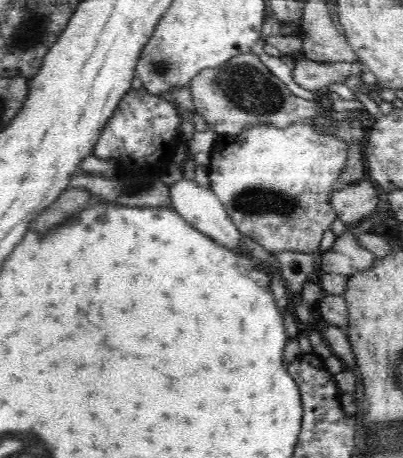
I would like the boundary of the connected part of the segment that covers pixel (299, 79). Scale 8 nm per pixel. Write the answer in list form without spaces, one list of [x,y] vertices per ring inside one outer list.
[[[303,56],[291,65],[292,77],[295,84],[305,90],[317,92],[333,82],[347,83],[347,78],[360,75],[364,70],[363,63],[320,62],[308,60]]]

